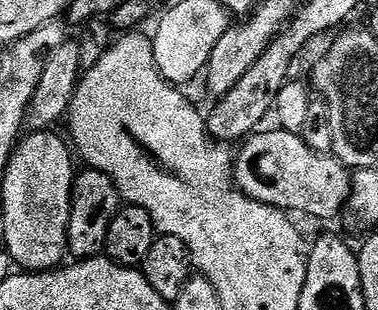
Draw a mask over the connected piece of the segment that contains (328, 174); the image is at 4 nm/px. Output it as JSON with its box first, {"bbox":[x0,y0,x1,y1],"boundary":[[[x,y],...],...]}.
{"bbox":[234,126,353,220],"boundary":[[[276,126],[273,132],[264,132],[265,130],[257,131],[255,134],[248,137],[247,140],[243,141],[239,145],[238,155],[234,160],[234,176],[238,181],[238,187],[241,192],[245,192],[246,195],[252,197],[252,199],[262,202],[266,206],[274,206],[275,208],[280,208],[283,212],[289,214],[297,214],[296,212],[301,212],[304,216],[317,216],[320,220],[332,220],[340,211],[345,211],[348,208],[348,199],[352,197],[352,177],[353,173],[347,168],[342,161],[336,159],[335,155],[329,154],[327,152],[316,152],[311,146],[307,144],[304,140],[303,135],[296,135],[294,133],[285,132],[280,126]]]}

